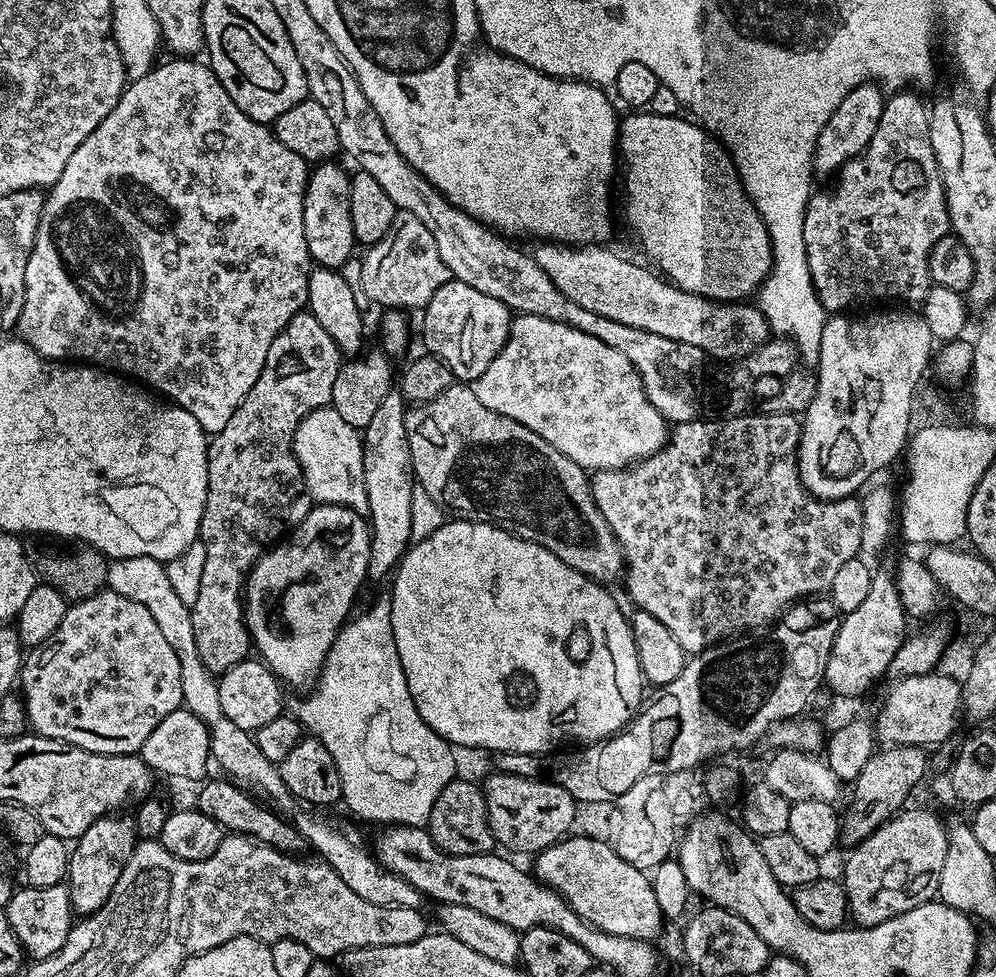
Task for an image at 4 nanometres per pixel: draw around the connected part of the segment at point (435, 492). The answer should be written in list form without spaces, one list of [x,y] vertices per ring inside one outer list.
[[[454,382],[445,392],[438,394],[438,398],[425,404],[409,407],[405,414],[405,426],[415,483],[422,485],[426,494],[430,494],[430,498],[437,500],[449,513],[466,520],[480,520],[483,524],[494,524],[497,528],[504,528],[508,532],[513,532],[515,536],[521,536],[524,540],[534,542],[538,546],[546,546],[546,550],[550,550],[550,554],[562,558],[562,562],[566,562],[566,566],[578,570],[585,578],[597,585],[608,586],[611,585],[611,580],[616,580],[619,576],[621,579],[626,568],[624,552],[620,548],[618,538],[610,530],[606,518],[602,518],[602,510],[598,510],[598,506],[594,502],[589,473],[585,469],[579,468],[573,460],[566,458],[558,450],[554,450],[554,446],[550,446],[550,442],[546,442],[546,438],[538,438],[538,434],[534,434],[534,430],[522,426],[522,422],[514,422],[514,418],[494,414],[494,410],[482,406],[482,402],[478,402],[475,387],[464,382]]]

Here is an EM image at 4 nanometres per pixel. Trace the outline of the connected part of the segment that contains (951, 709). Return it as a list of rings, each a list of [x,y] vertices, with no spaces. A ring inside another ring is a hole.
[[[936,675],[904,676],[885,694],[884,701],[880,704],[880,713],[874,716],[875,739],[881,745],[901,744],[902,746],[927,749],[928,744],[940,744],[955,734],[956,727],[960,724],[960,716],[962,717],[964,690],[959,679]]]

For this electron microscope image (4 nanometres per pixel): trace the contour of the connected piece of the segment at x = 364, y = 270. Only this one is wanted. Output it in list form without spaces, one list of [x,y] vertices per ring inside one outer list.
[[[397,211],[386,238],[365,252],[368,253],[360,264],[358,288],[365,301],[368,299],[372,304],[381,304],[384,310],[422,310],[430,298],[434,298],[434,290],[450,279],[446,262],[442,262],[430,230],[426,230],[422,221],[409,212]]]

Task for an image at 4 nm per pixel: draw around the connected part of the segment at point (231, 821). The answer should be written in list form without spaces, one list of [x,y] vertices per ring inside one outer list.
[[[205,779],[199,785],[199,787],[201,786],[200,793],[197,794],[196,801],[194,801],[197,812],[206,814],[206,818],[214,818],[214,822],[223,826],[225,833],[249,836],[250,839],[257,840],[259,844],[265,844],[279,852],[300,854],[305,851],[304,836],[295,828],[294,824],[278,815],[267,803],[261,802],[255,795],[249,794],[231,779],[219,779]]]

